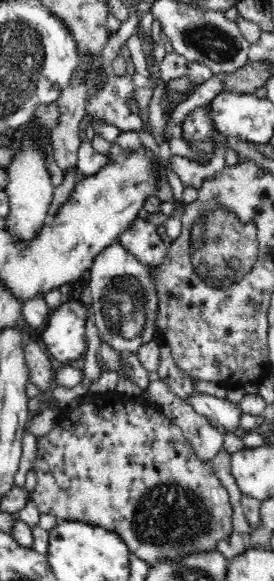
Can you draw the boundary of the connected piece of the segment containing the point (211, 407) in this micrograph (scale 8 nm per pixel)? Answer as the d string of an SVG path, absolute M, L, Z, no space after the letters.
M194 395L190 397L190 407L198 411L200 415L208 417L212 423L216 421L216 427L224 427L226 431L240 429L244 411L230 399L216 399L212 395Z

